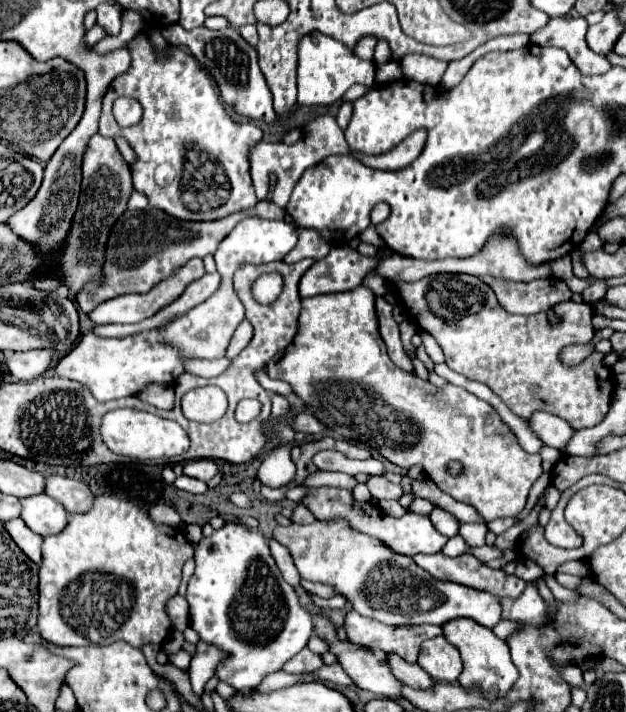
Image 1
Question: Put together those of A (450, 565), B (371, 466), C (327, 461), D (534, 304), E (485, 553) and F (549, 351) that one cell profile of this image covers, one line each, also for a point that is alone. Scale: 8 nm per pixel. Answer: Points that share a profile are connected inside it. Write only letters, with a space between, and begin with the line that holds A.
A
B C
D
E
F

